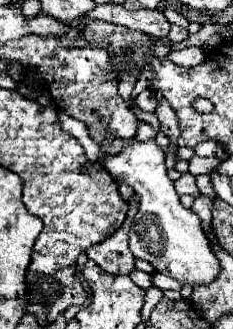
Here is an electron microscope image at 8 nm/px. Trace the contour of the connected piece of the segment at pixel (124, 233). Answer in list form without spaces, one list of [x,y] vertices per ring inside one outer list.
[[[133,198],[133,204],[129,206],[127,222],[105,242],[87,250],[87,256],[111,274],[129,274],[135,268],[135,258],[129,250],[129,226],[135,210],[137,210],[137,198]]]

